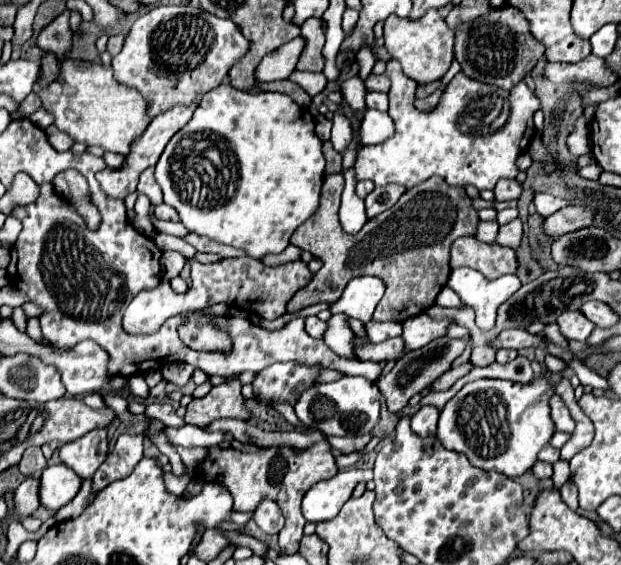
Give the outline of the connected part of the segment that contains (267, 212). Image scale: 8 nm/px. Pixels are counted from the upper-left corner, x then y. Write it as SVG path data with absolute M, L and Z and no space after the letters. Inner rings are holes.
M230 83L214 87L202 97L192 119L168 141L156 165L156 181L162 187L164 203L178 211L182 225L190 233L242 249L254 259L262 259L268 253L282 253L290 245L294 229L310 219L320 205L326 159L314 127L312 113L284 93L248 93L234 89ZM204 187L208 195L202 193Z

